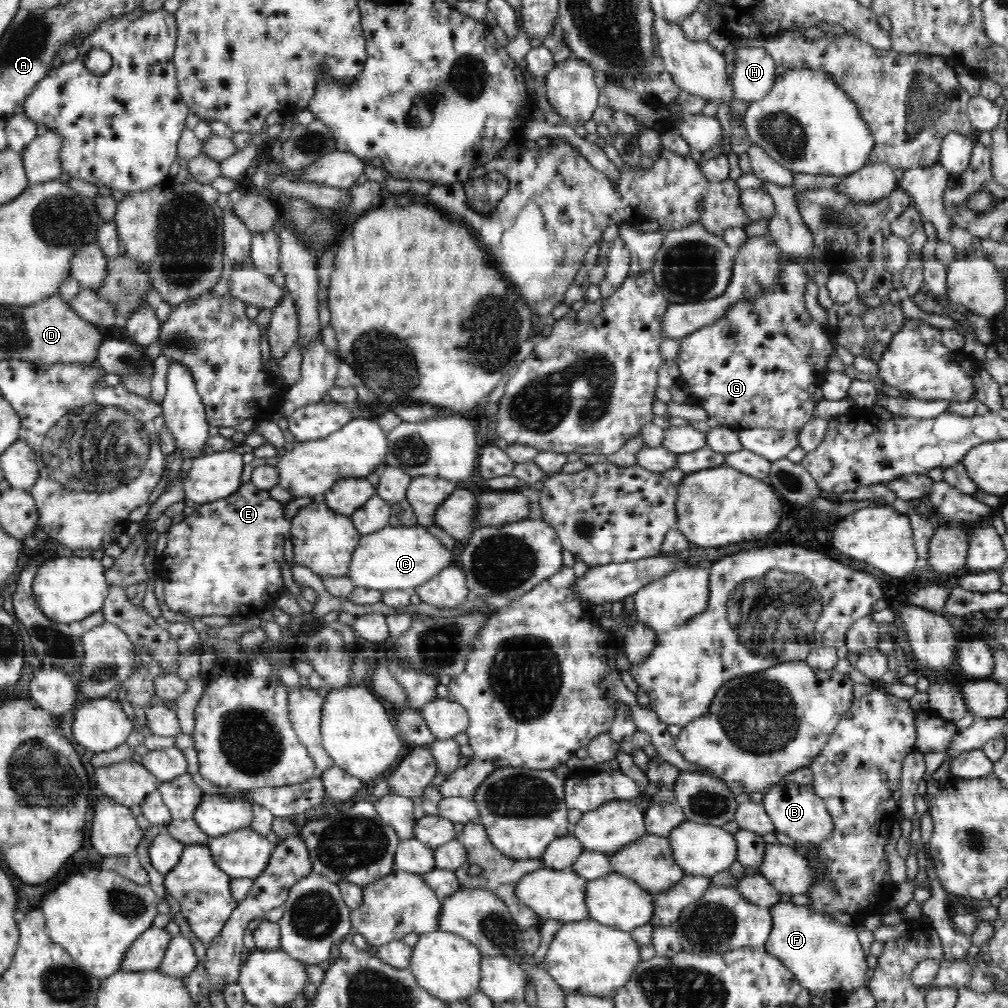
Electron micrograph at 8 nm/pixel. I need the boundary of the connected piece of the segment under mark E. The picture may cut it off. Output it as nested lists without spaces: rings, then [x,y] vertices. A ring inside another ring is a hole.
[[[248,482],[242,483],[239,490],[226,499],[204,503],[181,521],[174,523],[168,532],[168,545],[157,558],[166,606],[171,611],[194,618],[240,616],[244,619],[258,616],[262,610],[272,606],[286,593],[280,572],[280,566],[284,562],[284,550],[276,550],[284,544],[285,534],[289,532],[286,526],[278,524],[280,518],[284,518],[282,510],[282,503],[272,499],[269,491]]]

